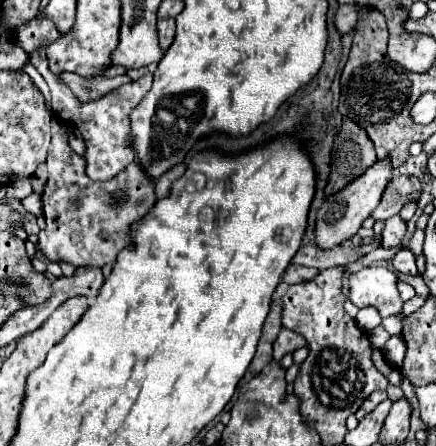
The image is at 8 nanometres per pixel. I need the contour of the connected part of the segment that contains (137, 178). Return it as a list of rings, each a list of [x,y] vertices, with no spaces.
[[[52,119],[52,143],[48,147],[46,165],[48,183],[42,193],[46,229],[38,233],[38,249],[42,255],[52,263],[64,261],[74,267],[104,267],[106,263],[114,263],[118,253],[132,243],[132,223],[148,215],[156,203],[154,183],[136,161],[106,183],[90,181],[84,173],[84,157],[70,149],[66,129],[58,119]]]

